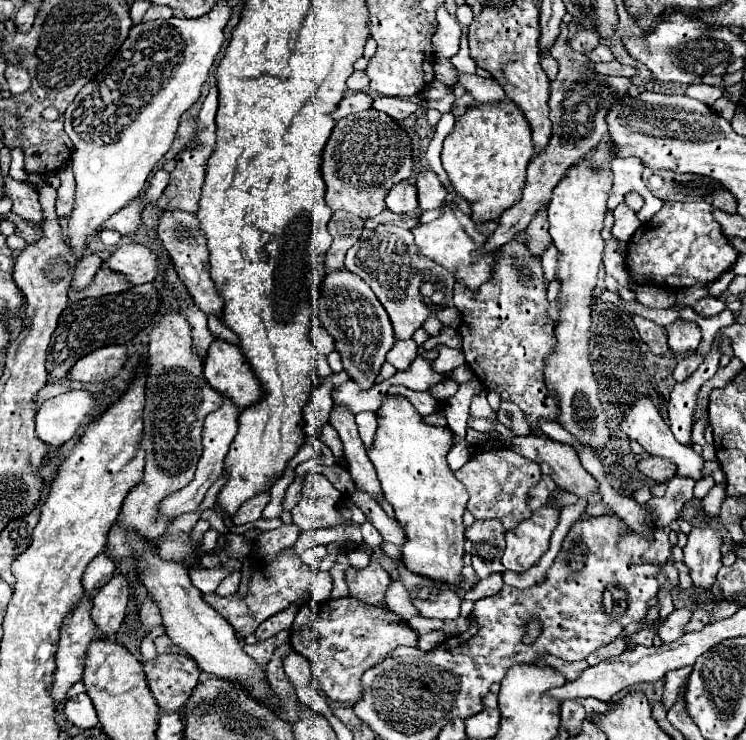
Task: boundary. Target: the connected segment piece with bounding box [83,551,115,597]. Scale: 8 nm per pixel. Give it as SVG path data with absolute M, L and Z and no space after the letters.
M105 551L99 553L99 557L95 557L89 563L89 567L87 567L85 575L83 575L85 593L93 597L99 591L99 587L105 585L111 579L113 573L115 573L115 563L111 563L111 559L105 555Z

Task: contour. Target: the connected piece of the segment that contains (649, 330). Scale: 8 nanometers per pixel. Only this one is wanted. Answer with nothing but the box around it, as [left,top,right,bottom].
[631,315,669,355]

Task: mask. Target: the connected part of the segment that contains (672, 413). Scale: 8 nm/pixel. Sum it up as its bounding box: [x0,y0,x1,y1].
[667,343,721,443]

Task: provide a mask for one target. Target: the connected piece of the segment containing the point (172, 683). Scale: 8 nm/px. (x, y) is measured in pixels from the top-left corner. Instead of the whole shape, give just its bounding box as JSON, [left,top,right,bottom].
[145,653,201,711]

